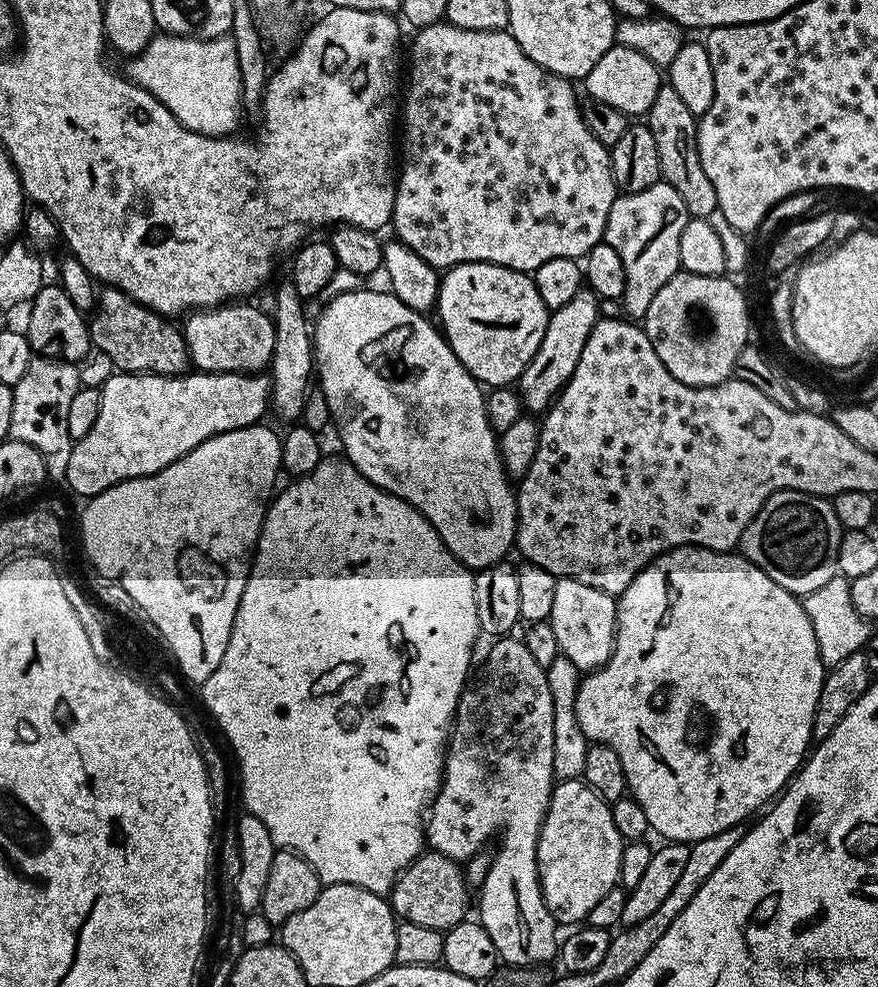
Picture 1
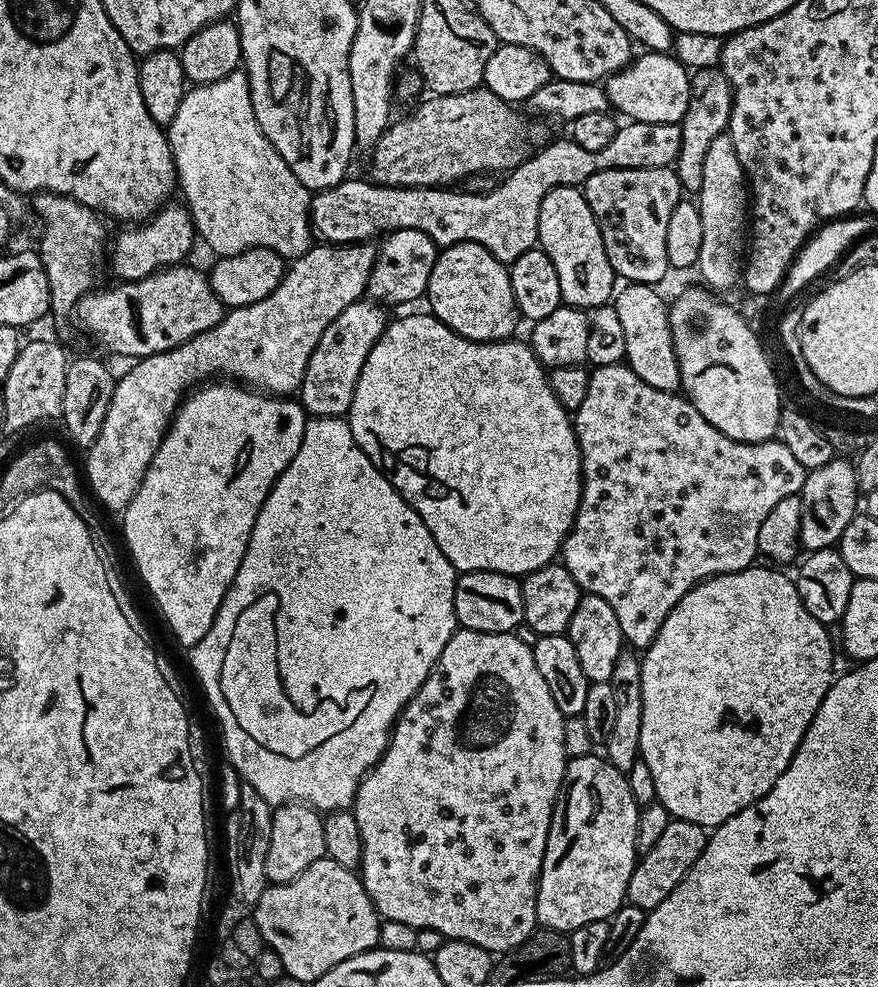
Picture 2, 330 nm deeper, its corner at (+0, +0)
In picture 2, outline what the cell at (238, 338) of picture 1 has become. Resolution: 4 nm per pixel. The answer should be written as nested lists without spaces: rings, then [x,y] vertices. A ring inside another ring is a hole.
[[[181,262],[171,268],[161,268],[160,271],[141,280],[130,280],[117,283],[117,288],[108,288],[105,292],[89,290],[76,304],[75,319],[80,319],[80,324],[101,344],[120,356],[143,358],[169,352],[179,344],[186,343],[190,338],[210,330],[219,324],[226,311],[224,305],[214,294],[212,281],[196,268],[191,268],[191,263]]]

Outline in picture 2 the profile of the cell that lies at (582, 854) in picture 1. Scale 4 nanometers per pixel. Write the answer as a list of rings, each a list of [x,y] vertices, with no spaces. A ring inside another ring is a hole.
[[[600,754],[571,757],[564,769],[563,787],[552,809],[540,879],[536,881],[536,922],[541,929],[570,934],[578,926],[586,926],[586,922],[611,920],[626,903],[630,874],[638,859],[636,831],[640,808],[634,802],[634,794],[630,794],[627,775]]]

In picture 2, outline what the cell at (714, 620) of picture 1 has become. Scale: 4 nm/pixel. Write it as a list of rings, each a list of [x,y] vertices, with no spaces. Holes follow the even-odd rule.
[[[753,566],[743,568],[730,574],[712,576],[695,584],[685,596],[666,614],[666,622],[658,630],[654,642],[643,649],[640,656],[642,666],[642,734],[640,735],[640,759],[650,766],[650,774],[654,778],[654,790],[657,801],[668,811],[674,820],[685,820],[702,826],[705,830],[715,830],[734,814],[738,814],[746,806],[762,799],[778,782],[778,778],[790,766],[814,714],[818,714],[818,706],[822,706],[822,698],[830,690],[834,679],[832,672],[832,640],[828,637],[829,629],[806,606],[802,606],[802,598],[798,598],[796,581],[787,571]]]

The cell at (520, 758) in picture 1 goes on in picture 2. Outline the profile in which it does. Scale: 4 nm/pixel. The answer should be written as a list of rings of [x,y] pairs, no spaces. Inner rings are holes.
[[[457,627],[455,634],[450,638],[450,642],[446,642],[446,650],[442,650],[438,662],[430,670],[426,682],[422,682],[422,686],[414,694],[414,698],[410,698],[410,702],[401,710],[400,717],[396,720],[396,727],[393,729],[388,741],[387,751],[384,752],[379,762],[366,773],[364,779],[360,781],[360,785],[356,791],[356,799],[350,809],[352,815],[356,817],[358,834],[361,835],[361,858],[358,875],[364,882],[366,894],[372,899],[372,904],[376,907],[376,911],[380,913],[381,917],[384,920],[406,922],[406,926],[415,929],[429,928],[430,930],[438,930],[438,934],[442,934],[447,939],[465,940],[474,946],[482,946],[493,954],[503,954],[511,950],[511,948],[516,948],[526,937],[531,936],[533,932],[537,931],[536,881],[540,879],[540,867],[542,866],[544,851],[546,850],[546,838],[550,830],[550,822],[552,821],[552,809],[556,807],[556,798],[562,791],[564,769],[566,767],[566,757],[564,754],[564,721],[566,717],[560,713],[558,706],[554,706],[554,697],[551,696],[550,690],[546,686],[546,681],[542,678],[542,673],[538,671],[538,665],[534,663],[531,643],[527,639],[525,641],[519,640],[518,637],[519,635],[511,632],[479,632],[478,630]]]

